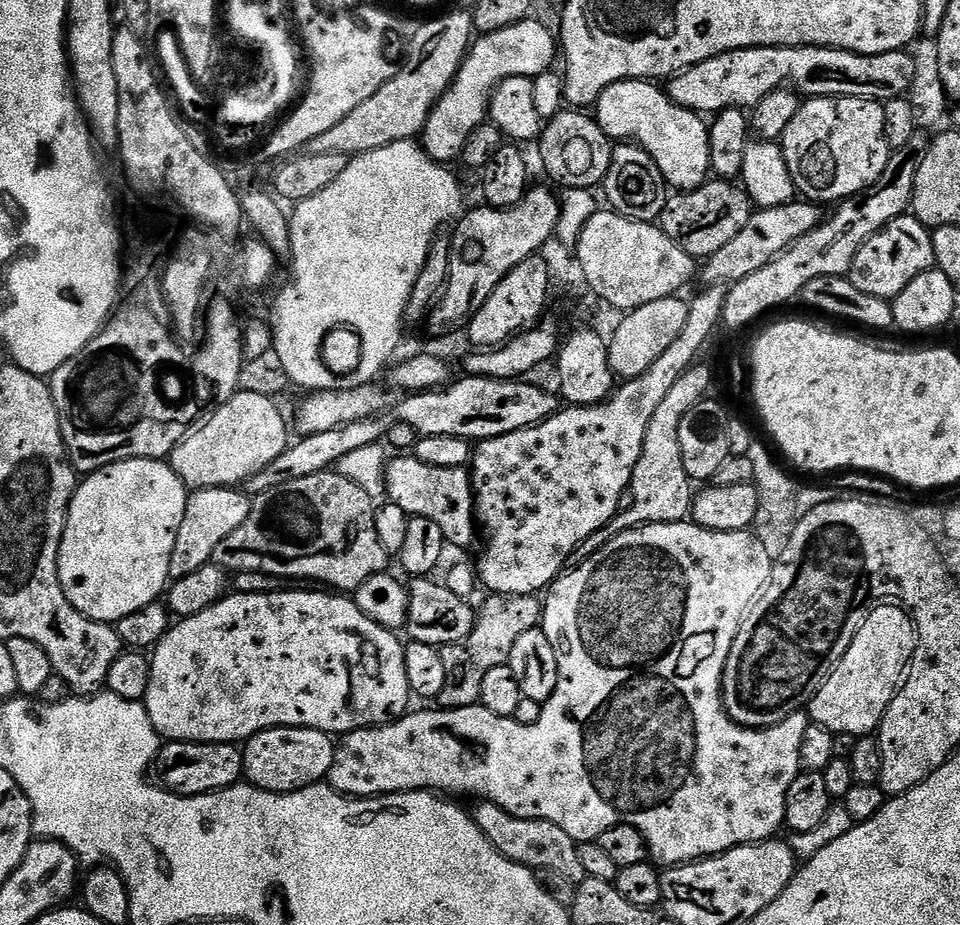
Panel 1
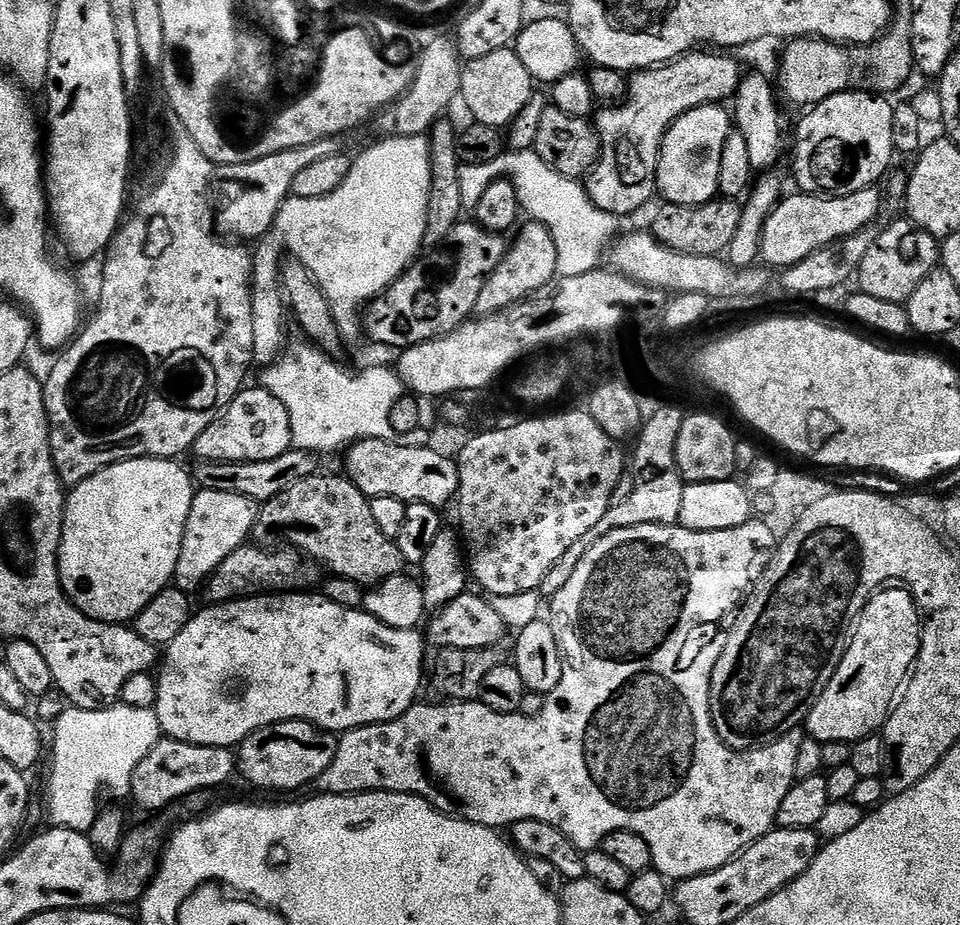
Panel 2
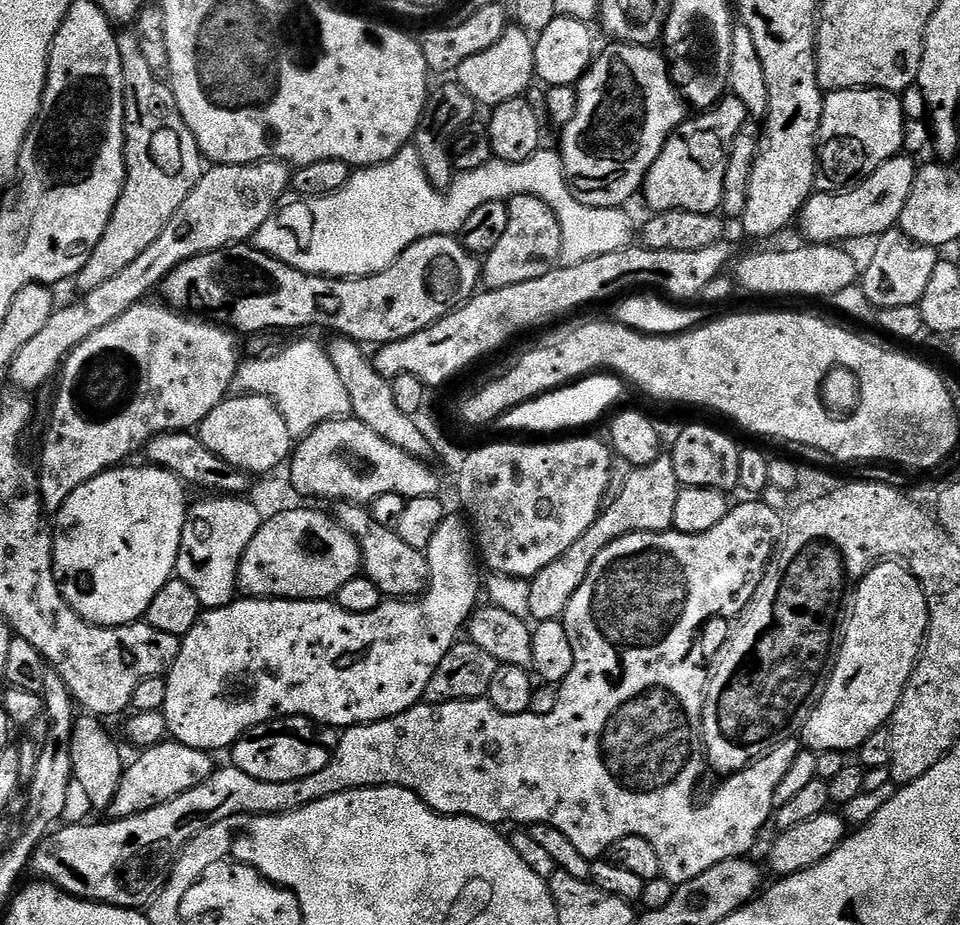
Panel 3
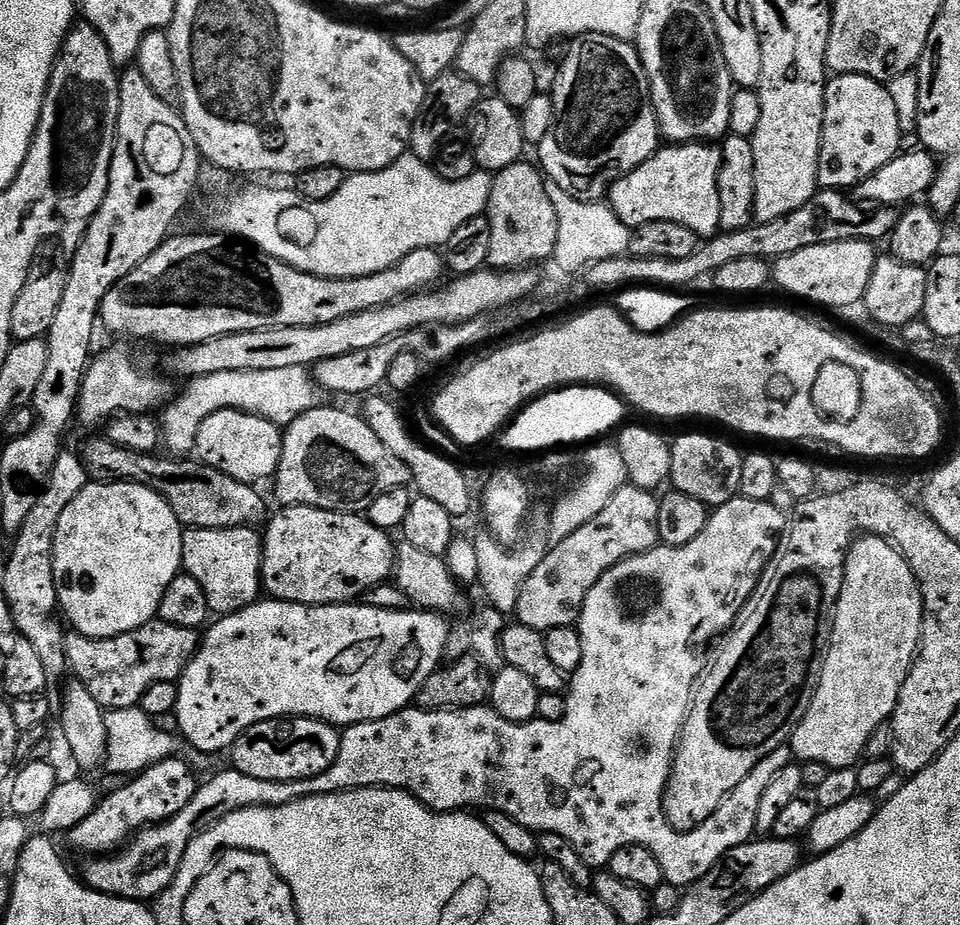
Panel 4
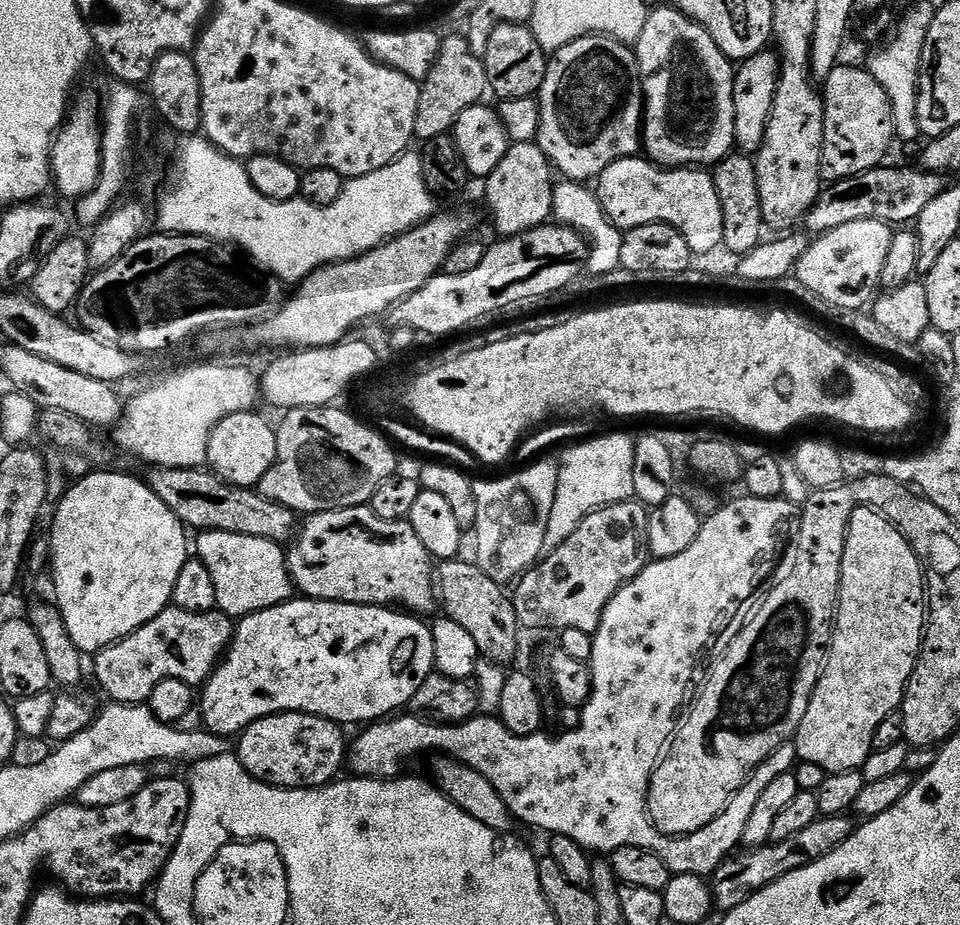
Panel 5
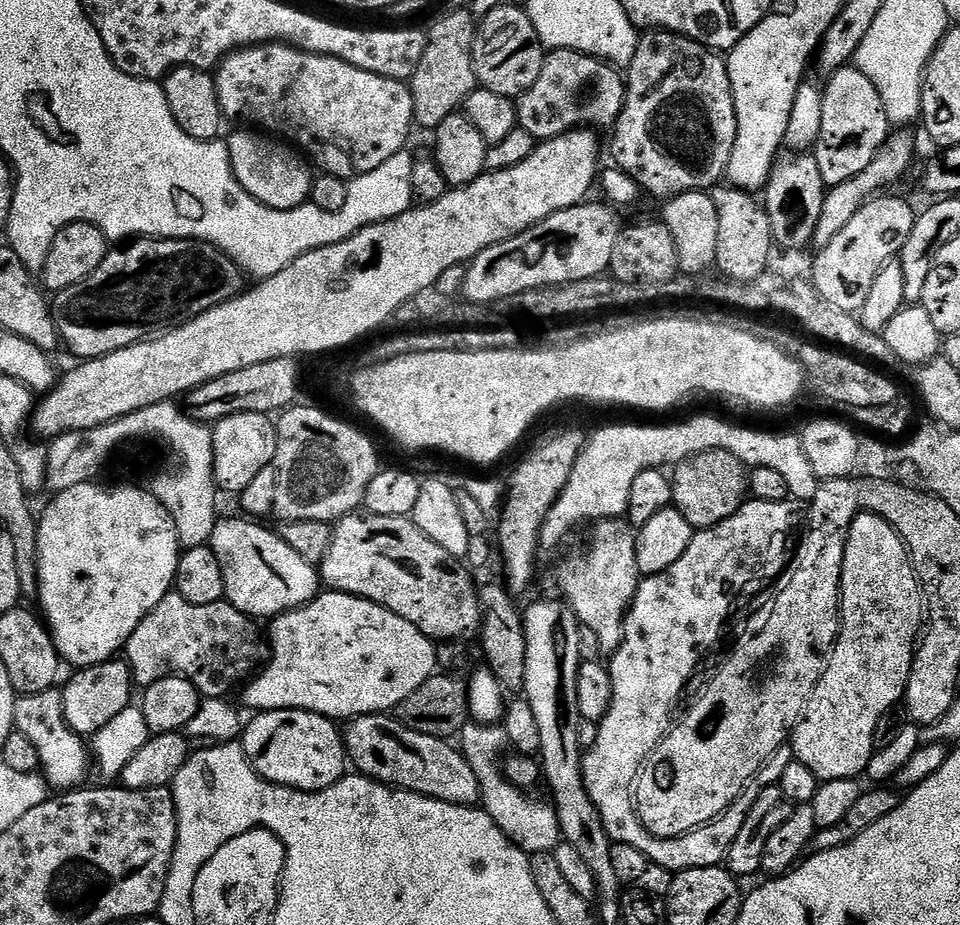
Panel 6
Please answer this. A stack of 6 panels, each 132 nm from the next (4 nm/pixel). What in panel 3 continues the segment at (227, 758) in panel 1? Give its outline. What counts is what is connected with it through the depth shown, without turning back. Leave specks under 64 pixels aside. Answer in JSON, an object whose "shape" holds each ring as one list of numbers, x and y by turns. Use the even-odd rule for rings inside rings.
{"shape":[[168,738,152,747,145,747,136,761,129,763,122,774,122,782,118,786,118,794,114,794,114,802,110,802,106,813,107,819,121,820,134,814,142,814,154,806,162,806,162,802,170,802,178,798,178,794,186,794,186,790,194,790,214,771,213,757,209,753,198,750,194,746,177,744]]}

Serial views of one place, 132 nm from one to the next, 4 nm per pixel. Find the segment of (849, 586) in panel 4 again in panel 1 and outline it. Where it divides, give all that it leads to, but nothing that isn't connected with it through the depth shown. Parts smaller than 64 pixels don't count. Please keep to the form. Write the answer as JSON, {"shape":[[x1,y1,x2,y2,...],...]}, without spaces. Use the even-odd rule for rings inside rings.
{"shape":[[884,602,873,607,864,619,859,621,846,654,842,654,842,658,825,675,823,686,817,690,808,704,806,711,811,723,822,726,834,734,854,734,858,738,875,733,890,702,900,690,914,653,916,653,916,628,912,625,912,618,907,611,896,602]]}

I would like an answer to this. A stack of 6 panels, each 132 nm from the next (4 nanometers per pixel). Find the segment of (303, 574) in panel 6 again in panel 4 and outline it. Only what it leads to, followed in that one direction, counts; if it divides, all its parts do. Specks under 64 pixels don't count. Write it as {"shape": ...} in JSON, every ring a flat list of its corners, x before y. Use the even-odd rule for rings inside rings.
{"shape":[[255,527,190,528,182,542,183,571,193,576,206,590,206,602,213,614,229,616,257,603,262,596,264,571,264,541]]}

